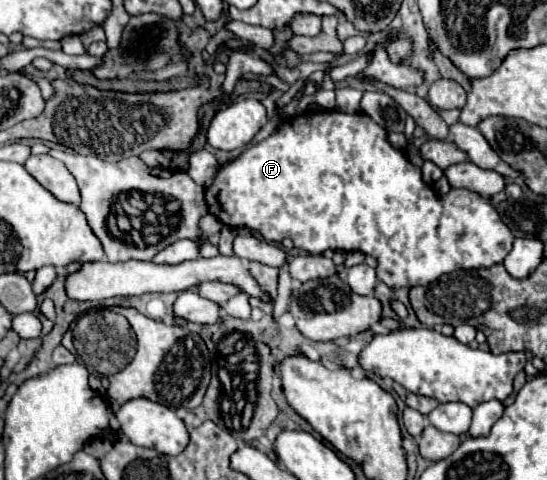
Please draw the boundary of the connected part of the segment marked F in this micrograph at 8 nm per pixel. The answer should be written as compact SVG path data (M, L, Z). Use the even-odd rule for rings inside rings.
M315 110L315 112L303 112L299 116L293 116L285 120L269 138L257 142L255 146L243 150L237 158L229 160L227 164L221 164L213 184L205 190L205 202L209 206L209 212L215 214L223 224L231 228L249 228L253 232L259 232L267 242L281 242L285 238L291 238L295 248L307 252L307 254L323 254L325 250L343 250L343 252L353 252L359 250L363 254L369 254L377 260L377 278L385 282L389 288L415 288L415 286L429 286L435 282L441 274L449 274L453 270L473 270L473 268L491 268L493 264L501 264L505 256L513 248L515 236L511 234L511 228L499 218L497 208L491 204L489 198L465 190L465 188L455 188L449 190L445 196L437 194L431 184L423 182L421 168L413 166L405 154L397 148L393 148L387 140L387 132L375 124L367 114L357 112L357 114L343 114L341 110Z

